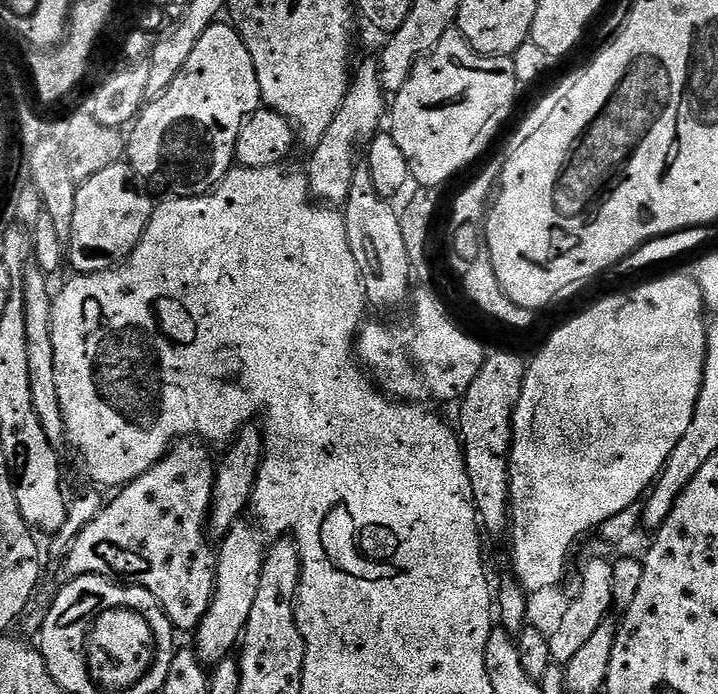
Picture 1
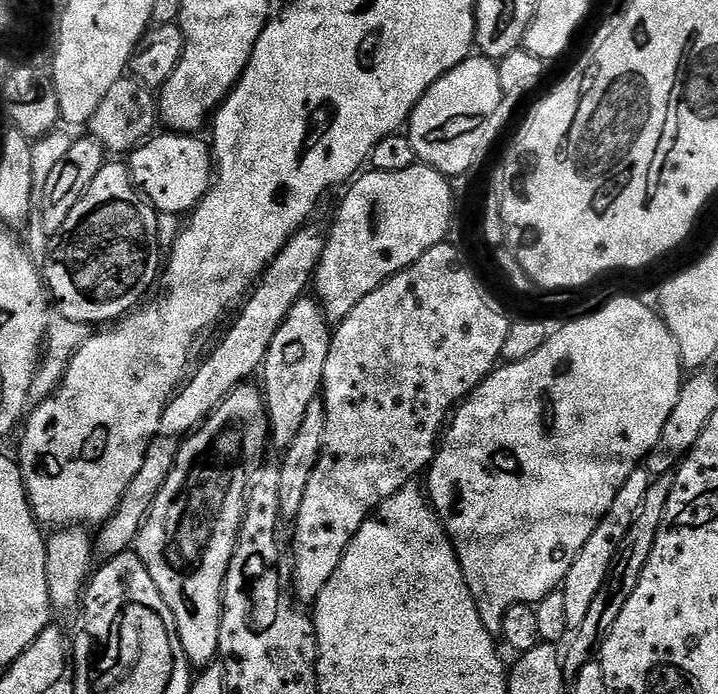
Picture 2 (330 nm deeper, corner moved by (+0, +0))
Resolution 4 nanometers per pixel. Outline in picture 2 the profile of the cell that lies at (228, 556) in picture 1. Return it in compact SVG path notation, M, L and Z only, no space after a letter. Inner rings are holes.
M308 294L294 302L290 314L286 314L282 326L278 326L278 334L274 334L274 342L270 342L262 369L262 391L264 403L268 405L268 431L273 449L283 450L294 442L310 402L321 395L332 333L319 300Z

